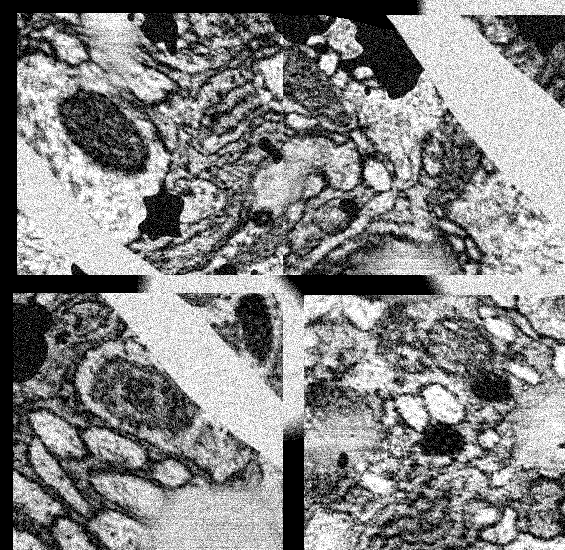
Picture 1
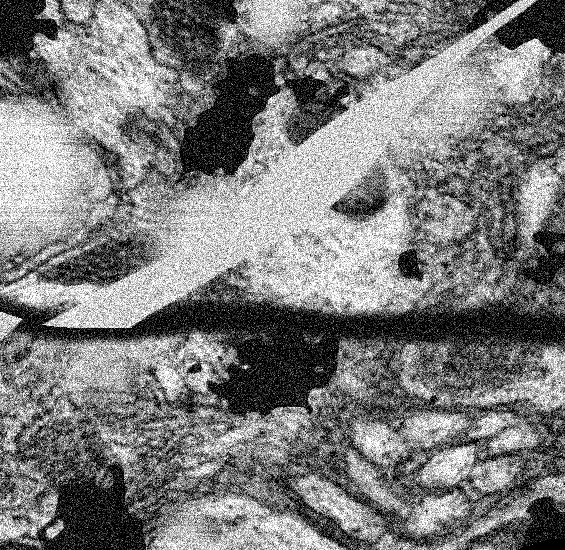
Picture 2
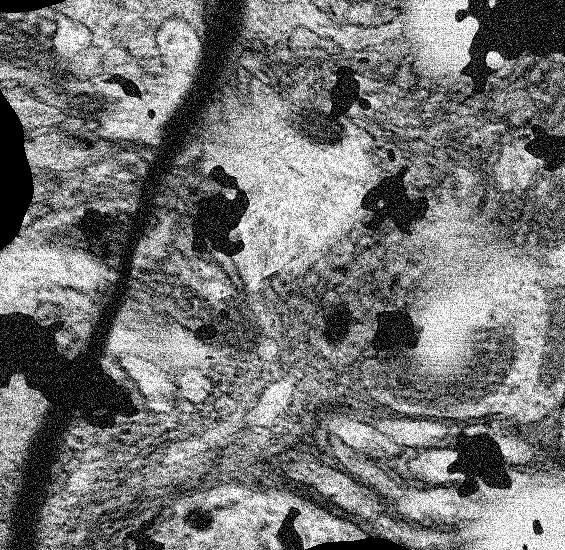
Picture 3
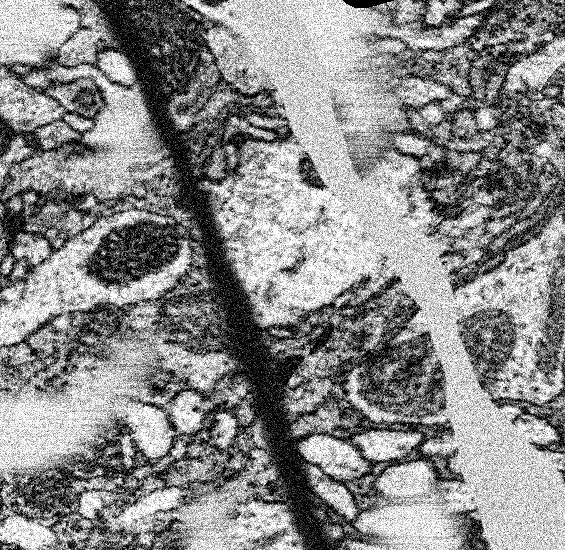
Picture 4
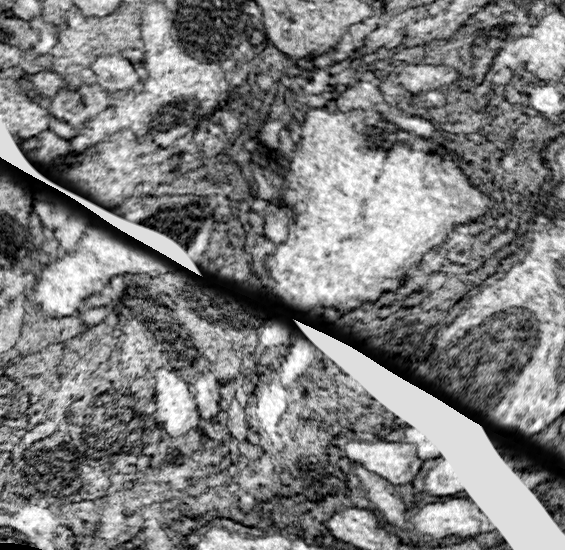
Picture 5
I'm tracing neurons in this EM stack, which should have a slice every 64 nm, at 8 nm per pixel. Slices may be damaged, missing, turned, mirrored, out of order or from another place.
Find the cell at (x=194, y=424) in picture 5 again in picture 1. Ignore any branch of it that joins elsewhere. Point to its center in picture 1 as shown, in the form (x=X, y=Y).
(x=410, y=406)

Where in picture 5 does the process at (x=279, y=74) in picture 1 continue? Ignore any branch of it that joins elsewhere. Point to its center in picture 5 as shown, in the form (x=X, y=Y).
(x=547, y=53)

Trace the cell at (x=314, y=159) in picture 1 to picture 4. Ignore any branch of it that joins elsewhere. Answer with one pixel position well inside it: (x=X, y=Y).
(x=109, y=175)

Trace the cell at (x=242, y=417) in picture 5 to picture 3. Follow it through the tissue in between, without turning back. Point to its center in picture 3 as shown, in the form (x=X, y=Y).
(x=226, y=405)

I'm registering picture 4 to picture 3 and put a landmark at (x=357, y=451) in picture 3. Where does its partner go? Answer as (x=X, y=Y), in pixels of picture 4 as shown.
(x=313, y=468)

